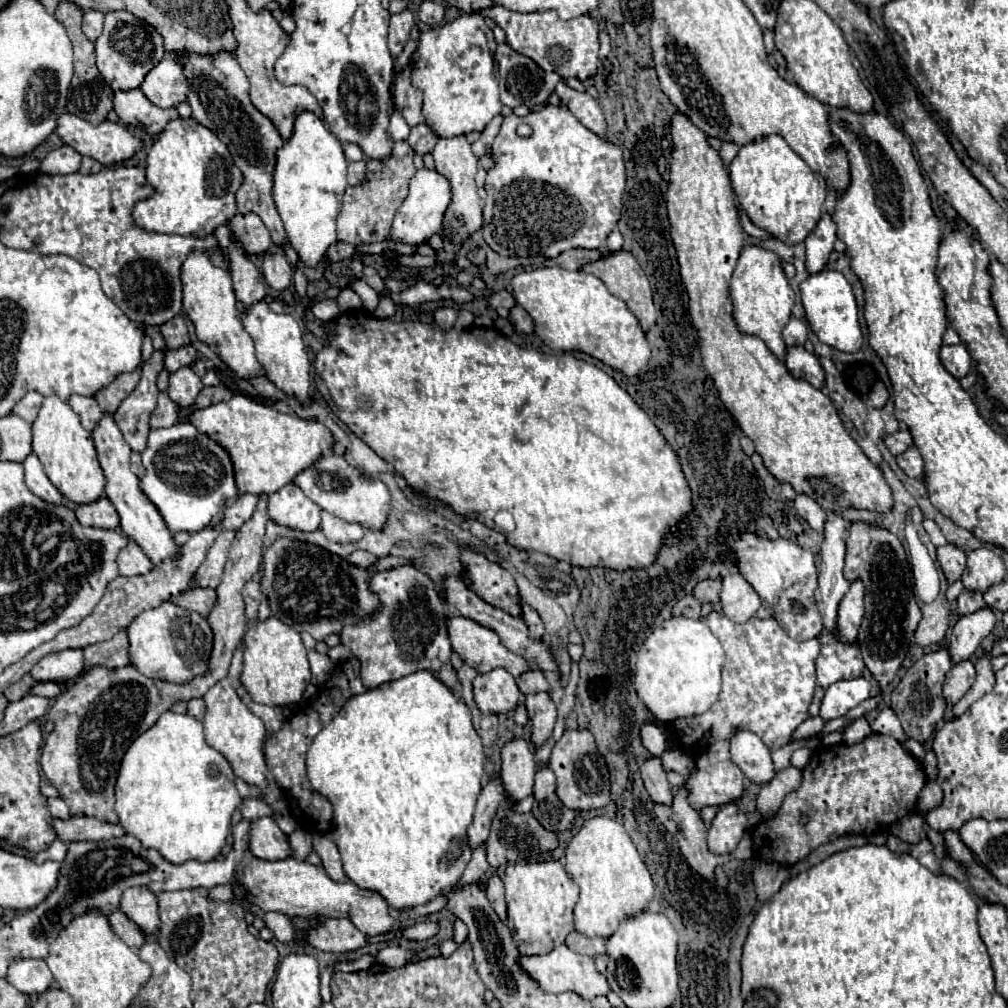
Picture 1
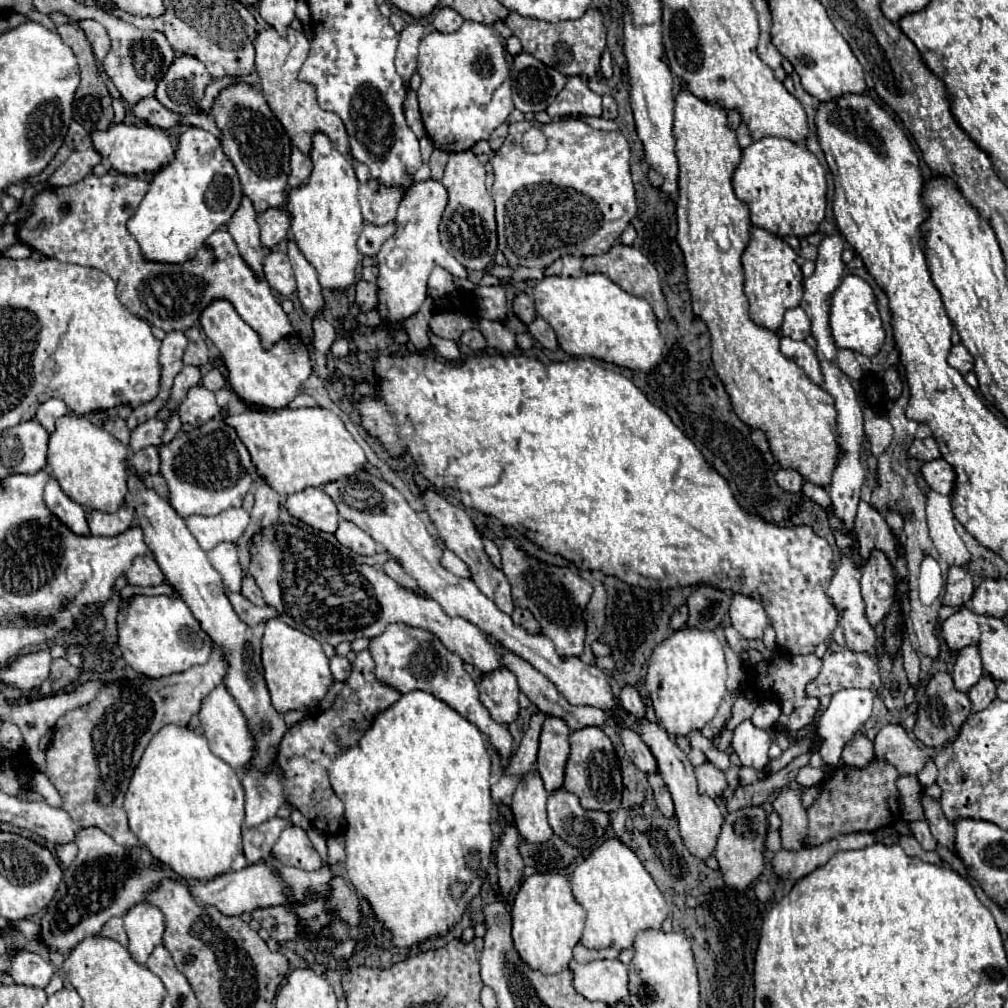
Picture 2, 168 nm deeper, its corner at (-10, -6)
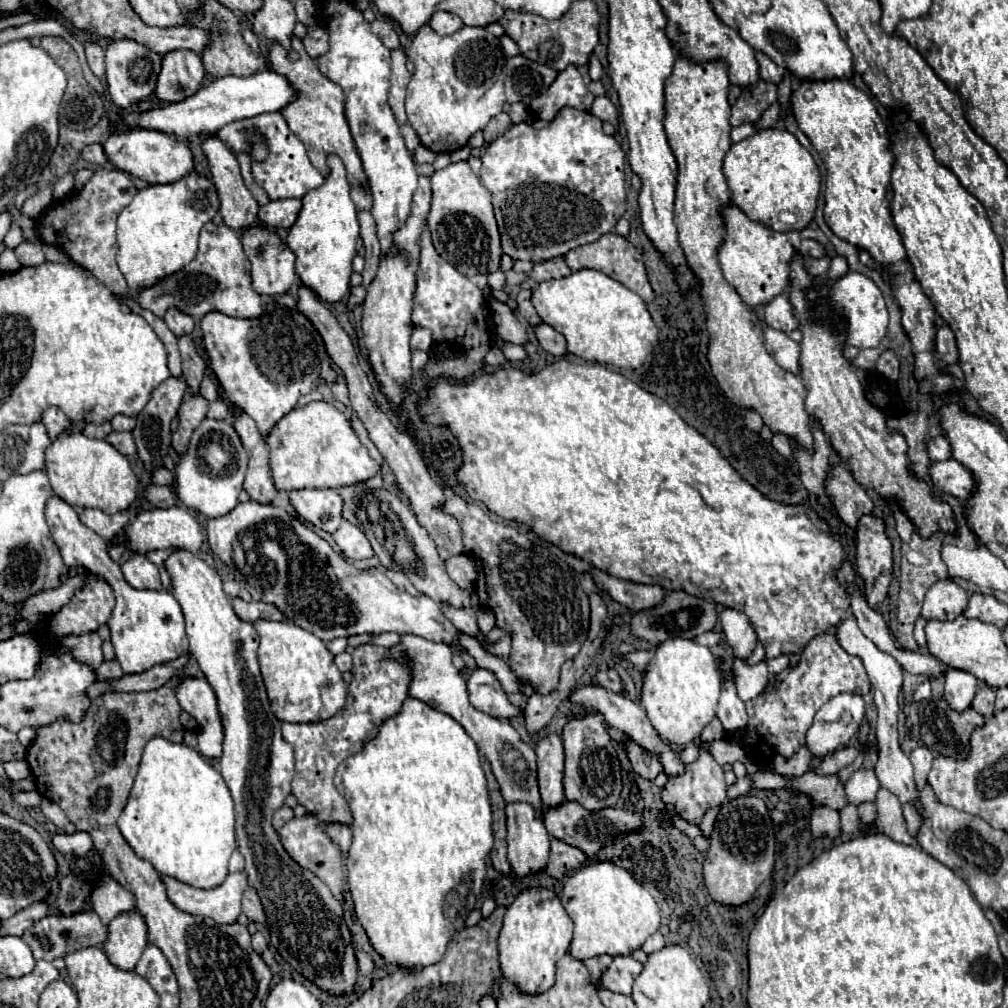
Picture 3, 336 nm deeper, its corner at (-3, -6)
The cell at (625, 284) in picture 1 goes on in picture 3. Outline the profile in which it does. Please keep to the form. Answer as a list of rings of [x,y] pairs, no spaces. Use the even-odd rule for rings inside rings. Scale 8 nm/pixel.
[[[604,234],[600,240],[596,240],[594,244],[586,244],[586,246],[580,246],[580,248],[574,248],[572,252],[568,252],[564,256],[566,264],[572,268],[572,270],[582,270],[582,268],[592,268],[592,270],[598,270],[598,272],[604,272],[606,276],[612,276],[614,280],[618,280],[620,284],[624,284],[626,288],[630,288],[632,292],[636,292],[638,296],[642,296],[642,300],[646,304],[650,304],[654,300],[654,290],[650,286],[650,280],[648,280],[648,274],[646,274],[646,266],[644,266],[644,260],[642,260],[642,254],[628,242],[624,240],[622,236],[616,236],[616,234]]]

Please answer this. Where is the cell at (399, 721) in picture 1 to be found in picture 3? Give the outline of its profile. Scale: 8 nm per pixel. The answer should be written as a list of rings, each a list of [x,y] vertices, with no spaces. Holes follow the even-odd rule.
[[[408,698],[404,702],[404,708],[400,708],[400,712],[396,716],[392,716],[380,724],[378,734],[360,752],[348,756],[346,760],[342,760],[338,764],[336,774],[334,774],[334,784],[336,784],[336,790],[348,800],[348,806],[350,806],[350,812],[354,818],[352,820],[352,832],[354,832],[352,846],[346,856],[348,890],[354,900],[356,916],[358,916],[360,924],[364,926],[372,946],[376,948],[378,954],[384,956],[386,962],[394,962],[394,964],[400,964],[406,968],[424,968],[424,966],[436,964],[444,956],[446,944],[452,938],[452,934],[464,928],[464,920],[470,914],[470,910],[474,908],[478,894],[482,892],[482,884],[486,878],[488,852],[492,850],[492,844],[494,844],[490,796],[486,790],[486,778],[484,778],[484,770],[482,770],[478,748],[476,748],[474,740],[466,734],[466,730],[452,716],[438,712],[416,698]]]

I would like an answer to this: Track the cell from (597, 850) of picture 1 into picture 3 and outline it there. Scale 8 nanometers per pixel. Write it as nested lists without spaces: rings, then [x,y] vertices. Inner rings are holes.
[[[592,862],[578,868],[562,888],[562,906],[574,920],[574,938],[570,956],[576,960],[600,954],[632,954],[642,948],[646,938],[660,928],[660,906],[648,890],[644,890],[630,872],[606,862]]]

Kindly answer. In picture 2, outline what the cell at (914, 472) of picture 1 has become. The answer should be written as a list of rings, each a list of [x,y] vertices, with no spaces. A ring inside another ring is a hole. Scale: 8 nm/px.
[[[943,458],[933,460],[933,462],[925,462],[923,466],[923,478],[925,482],[939,494],[951,496],[953,488],[955,488],[955,470],[951,464],[947,464]]]

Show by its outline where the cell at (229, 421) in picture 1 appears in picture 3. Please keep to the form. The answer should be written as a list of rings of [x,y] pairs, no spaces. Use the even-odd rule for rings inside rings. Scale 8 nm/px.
[[[310,402],[308,406],[294,408],[268,432],[264,442],[270,448],[270,472],[278,490],[300,490],[300,488],[342,488],[356,482],[364,482],[378,472],[378,464],[368,456],[368,450],[360,444],[358,436],[348,424],[348,414],[338,412],[332,404]]]

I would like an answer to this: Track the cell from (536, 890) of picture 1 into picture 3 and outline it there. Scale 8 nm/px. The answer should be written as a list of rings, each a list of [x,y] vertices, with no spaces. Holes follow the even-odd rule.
[[[536,886],[522,890],[506,908],[504,926],[498,938],[502,974],[522,992],[544,992],[554,984],[554,966],[568,952],[572,942],[572,918],[564,912],[552,888]]]

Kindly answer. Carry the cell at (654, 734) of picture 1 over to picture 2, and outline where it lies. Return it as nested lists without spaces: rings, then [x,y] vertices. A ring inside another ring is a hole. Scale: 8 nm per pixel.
[[[625,684],[625,686],[621,688],[619,698],[621,698],[623,708],[627,708],[627,712],[635,712],[637,716],[645,716],[645,706],[643,706],[641,696],[639,696],[639,692],[637,692],[635,686]]]

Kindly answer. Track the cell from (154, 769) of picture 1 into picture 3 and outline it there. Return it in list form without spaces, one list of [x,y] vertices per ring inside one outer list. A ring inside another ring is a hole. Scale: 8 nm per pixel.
[[[162,736],[152,738],[142,754],[140,770],[130,790],[126,808],[118,818],[118,828],[132,850],[148,860],[162,876],[172,876],[194,888],[216,888],[228,874],[228,860],[236,850],[234,838],[234,802],[220,770],[198,750],[170,742]]]

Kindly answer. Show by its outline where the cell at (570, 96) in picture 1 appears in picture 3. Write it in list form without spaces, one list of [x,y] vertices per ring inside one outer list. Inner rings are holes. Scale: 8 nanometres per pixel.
[[[568,66],[564,72],[558,74],[548,92],[532,102],[532,110],[540,120],[550,122],[566,106],[576,110],[590,110],[592,102],[594,94],[584,84],[578,68]]]

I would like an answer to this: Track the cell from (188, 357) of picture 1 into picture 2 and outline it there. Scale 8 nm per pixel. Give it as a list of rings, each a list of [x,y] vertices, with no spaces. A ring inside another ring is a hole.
[[[185,366],[177,376],[175,376],[175,382],[173,382],[173,388],[171,388],[171,396],[169,400],[165,402],[165,406],[157,412],[157,418],[167,422],[171,418],[171,414],[179,408],[179,404],[185,400],[187,396],[187,390],[197,386],[201,380],[201,374],[199,374],[199,368],[195,366]]]

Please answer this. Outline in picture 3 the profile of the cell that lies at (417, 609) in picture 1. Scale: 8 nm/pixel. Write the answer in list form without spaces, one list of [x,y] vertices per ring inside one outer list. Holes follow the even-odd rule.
[[[400,634],[400,642],[392,646],[386,654],[388,660],[396,660],[402,664],[410,664],[412,682],[410,682],[410,696],[426,702],[428,706],[452,716],[462,728],[474,738],[480,756],[484,756],[492,772],[500,784],[500,792],[506,802],[530,802],[534,808],[542,810],[538,782],[536,782],[536,754],[534,750],[520,740],[518,732],[508,724],[508,720],[496,720],[480,710],[476,710],[468,700],[466,680],[452,664],[452,650],[446,644],[436,644],[412,634]]]

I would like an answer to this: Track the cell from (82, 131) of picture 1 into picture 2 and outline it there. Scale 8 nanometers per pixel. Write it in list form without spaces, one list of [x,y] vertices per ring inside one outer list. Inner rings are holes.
[[[111,124],[109,130],[101,132],[95,130],[93,134],[93,146],[103,156],[109,158],[111,168],[121,174],[155,174],[165,164],[169,164],[175,158],[175,146],[171,144],[169,136],[161,128],[153,126],[127,126],[127,124]]]

